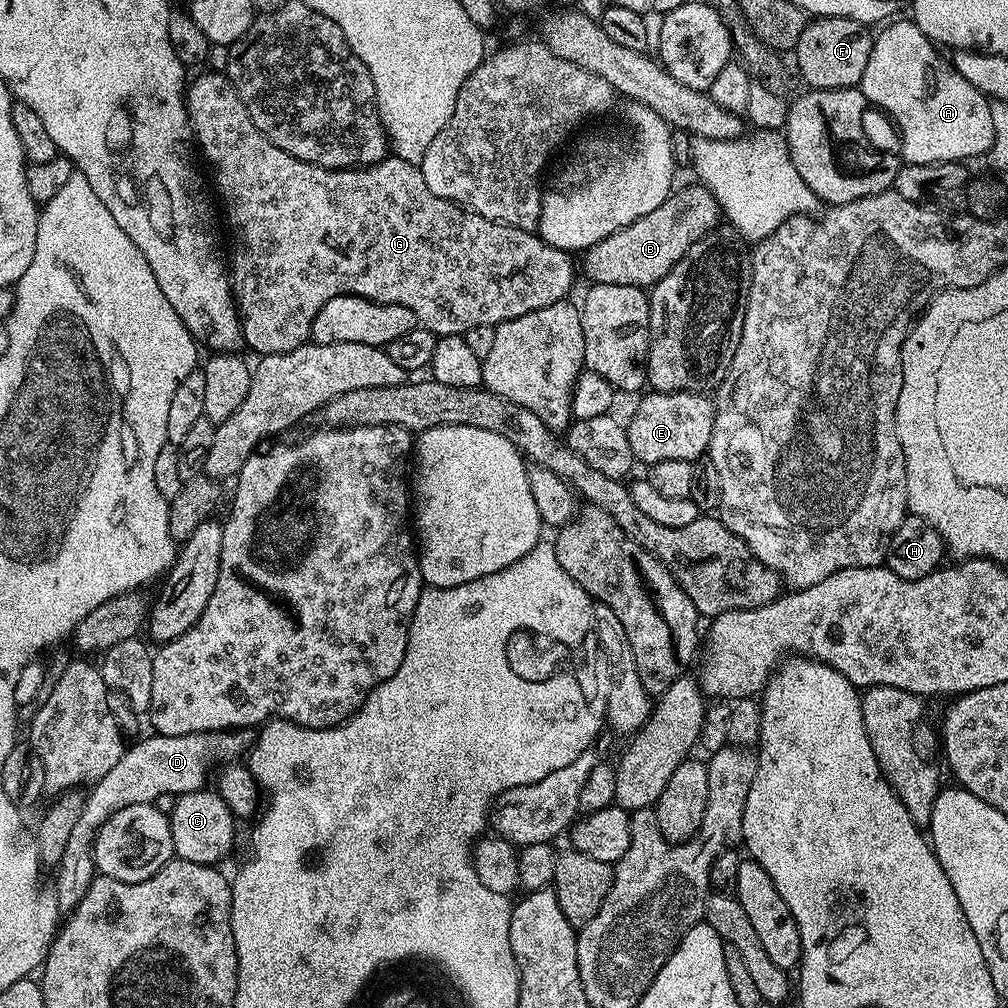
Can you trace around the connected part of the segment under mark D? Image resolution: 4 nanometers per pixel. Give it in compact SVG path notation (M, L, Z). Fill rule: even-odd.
M188 730L178 736L151 735L146 737L145 740L138 741L133 748L132 745L125 747L122 758L118 758L118 763L109 772L102 774L102 778L96 784L91 785L90 791L85 795L82 814L78 818L76 825L74 825L74 831L70 833L70 842L66 842L66 854L62 854L60 863L55 869L55 872L57 872L54 895L56 897L56 905L60 907L61 913L67 914L71 912L72 909L78 906L78 902L82 902L90 882L97 875L96 863L92 857L92 841L97 830L114 813L131 804L153 803L153 800L158 798L160 794L172 794L177 797L184 796L187 792L201 791L207 785L204 783L208 780L208 767L215 760L222 760L220 762L235 761L239 757L236 755L240 751L243 753L250 744L250 736L248 740L249 733L244 730Z

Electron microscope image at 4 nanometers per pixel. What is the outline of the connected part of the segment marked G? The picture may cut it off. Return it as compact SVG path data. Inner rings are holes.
M204 70L204 73L197 78L196 81L189 83L186 88L186 103L188 105L188 127L191 135L196 136L196 140L200 143L200 148L204 151L204 156L208 159L208 164L212 167L212 172L216 175L216 180L220 183L220 196L224 199L224 216L228 219L228 228L232 231L232 264L230 260L230 283L232 286L232 295L236 302L236 311L240 313L240 334L245 345L256 351L256 354L269 356L270 354L278 354L279 352L289 352L298 346L309 343L312 335L312 323L318 314L318 310L322 310L322 306L326 306L326 302L330 302L330 298L338 298L339 296L361 296L367 300L374 302L382 302L383 304L397 304L398 306L406 306L406 310L410 310L416 315L419 327L430 330L437 338L442 336L463 336L466 330L470 330L473 326L490 326L491 324L501 324L507 320L518 318L522 314L530 314L534 310L542 310L542 306L550 306L551 304L561 303L565 299L564 296L572 288L572 283L576 280L576 272L578 276L578 268L572 265L573 257L562 251L560 248L550 246L544 240L540 239L536 232L527 232L521 228L515 228L509 224L499 224L490 218L482 218L478 214L469 212L468 209L460 207L459 204L438 198L438 194L434 194L434 190L430 190L430 186L426 186L426 178L422 178L419 167L417 165L400 159L399 156L392 154L387 158L379 160L376 164L369 164L366 168L323 168L317 164L308 164L305 160L299 160L290 155L286 150L282 150L278 146L274 146L274 142L261 134L258 126L254 126L254 122L250 118L247 106L242 102L242 98L238 98L236 88L232 85L232 81L228 79L223 71Z

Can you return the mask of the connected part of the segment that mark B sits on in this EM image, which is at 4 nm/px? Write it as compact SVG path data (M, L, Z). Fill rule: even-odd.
M693 182L689 188L679 188L666 197L658 210L650 210L650 214L638 218L638 222L586 249L582 256L583 275L585 272L592 284L634 286L645 290L666 278L666 274L684 257L686 250L690 250L694 242L701 240L722 220L720 203L710 189L699 182Z

